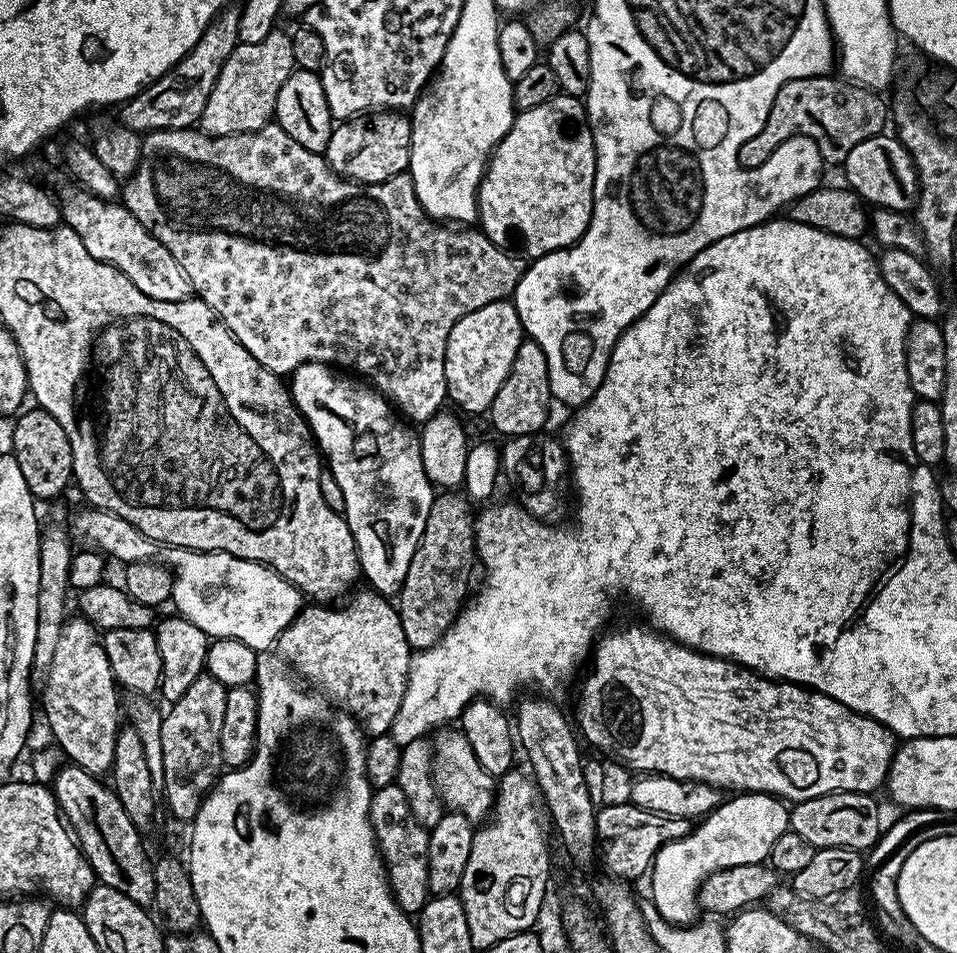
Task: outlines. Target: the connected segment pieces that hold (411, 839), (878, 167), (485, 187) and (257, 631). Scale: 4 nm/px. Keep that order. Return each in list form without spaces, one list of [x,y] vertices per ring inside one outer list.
[[[395,783],[373,791],[370,818],[376,835],[376,847],[380,849],[380,858],[384,862],[384,869],[388,871],[388,885],[392,888],[392,897],[404,912],[419,914],[430,898],[428,890],[429,829],[417,822],[410,810],[410,802],[406,802],[406,794],[402,794],[402,790]]]
[[[881,134],[866,138],[866,142],[858,142],[858,146],[854,146],[850,154],[846,154],[842,171],[848,179],[845,180],[847,187],[861,200],[876,208],[891,208],[894,212],[907,213],[915,205],[916,196],[920,193],[912,157],[892,134]]]
[[[558,94],[553,100],[542,106],[534,106],[525,112],[517,111],[516,119],[513,120],[510,130],[502,138],[502,142],[498,142],[498,146],[492,151],[488,167],[484,170],[484,177],[480,179],[480,189],[476,195],[479,231],[485,232],[490,238],[490,242],[501,246],[507,245],[508,236],[517,236],[518,239],[524,240],[524,248],[532,258],[544,256],[559,248],[571,248],[579,240],[580,235],[588,229],[588,223],[592,217],[592,191],[594,190],[595,173],[596,147],[592,137],[592,127],[588,125],[588,113],[585,105],[577,97]]]
[[[172,545],[161,552],[161,561],[173,575],[171,603],[176,606],[175,611],[193,622],[211,639],[233,639],[246,642],[257,652],[269,651],[278,641],[280,632],[294,620],[304,606],[304,596],[300,589],[266,564],[238,558],[224,551],[202,552]]]

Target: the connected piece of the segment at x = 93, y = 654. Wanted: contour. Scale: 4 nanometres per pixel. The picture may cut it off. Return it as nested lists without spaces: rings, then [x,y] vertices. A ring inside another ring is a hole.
[[[83,618],[65,619],[61,633],[58,634],[54,658],[51,659],[43,680],[44,716],[48,719],[49,730],[52,731],[51,739],[62,749],[63,755],[71,763],[86,770],[91,776],[103,777],[111,773],[116,734],[122,727],[121,721],[119,722],[120,700],[116,697],[116,692],[118,693],[116,676],[110,670],[110,658],[106,658],[104,641],[95,625]]]

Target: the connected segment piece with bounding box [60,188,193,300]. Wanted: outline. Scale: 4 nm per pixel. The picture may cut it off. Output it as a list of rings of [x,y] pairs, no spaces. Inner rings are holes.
[[[74,188],[61,201],[61,219],[72,228],[80,238],[86,250],[94,258],[114,265],[142,294],[155,300],[186,300],[193,295],[192,283],[186,278],[182,266],[174,262],[174,254],[166,250],[162,242],[158,242],[132,214],[123,203],[106,201]]]

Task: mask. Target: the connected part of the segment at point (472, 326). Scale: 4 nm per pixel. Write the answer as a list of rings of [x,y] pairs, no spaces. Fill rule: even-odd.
[[[511,299],[478,306],[478,310],[458,318],[442,345],[446,350],[444,365],[448,400],[456,403],[455,407],[461,413],[487,413],[494,402],[494,394],[502,390],[502,382],[506,382],[506,374],[510,374],[510,366],[514,366],[514,354],[518,354],[518,346],[525,339],[524,327]]]

